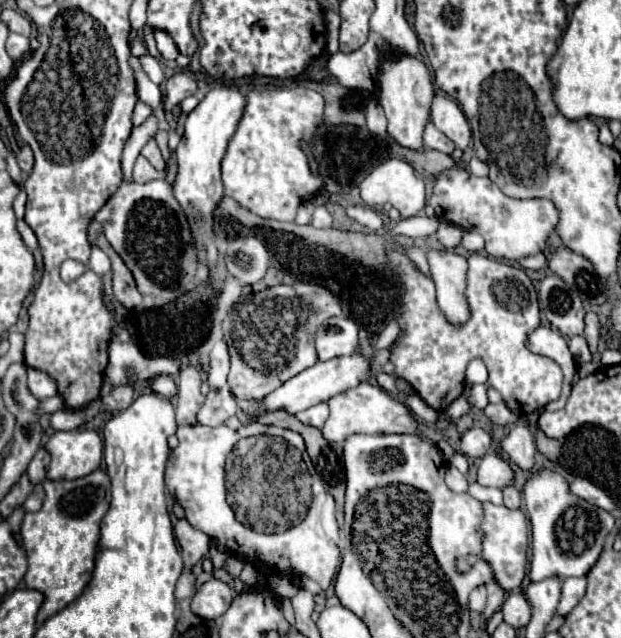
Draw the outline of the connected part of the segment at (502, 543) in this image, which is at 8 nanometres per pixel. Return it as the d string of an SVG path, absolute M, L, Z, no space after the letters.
M482 502L484 518L480 524L482 534L482 552L476 560L486 560L492 566L494 580L506 592L518 590L526 576L526 550L528 550L528 518L520 510L508 510L506 506L496 506L492 502Z

